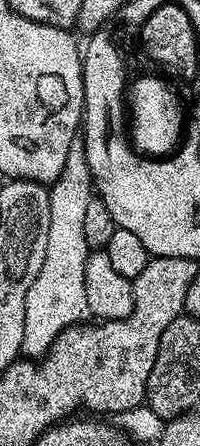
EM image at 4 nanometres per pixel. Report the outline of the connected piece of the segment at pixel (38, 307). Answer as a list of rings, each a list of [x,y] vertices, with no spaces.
[[[77,134],[69,142],[69,155],[61,174],[49,185],[49,246],[29,294],[25,294],[25,338],[22,355],[42,358],[66,328],[82,324],[91,316],[85,298],[85,262],[89,249],[85,242],[85,206],[93,198],[93,181],[85,158],[85,142]]]

